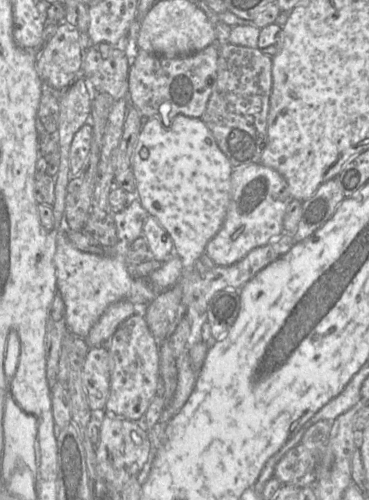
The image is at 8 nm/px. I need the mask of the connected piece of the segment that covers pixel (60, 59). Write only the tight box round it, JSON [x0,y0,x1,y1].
[36,23,82,90]

